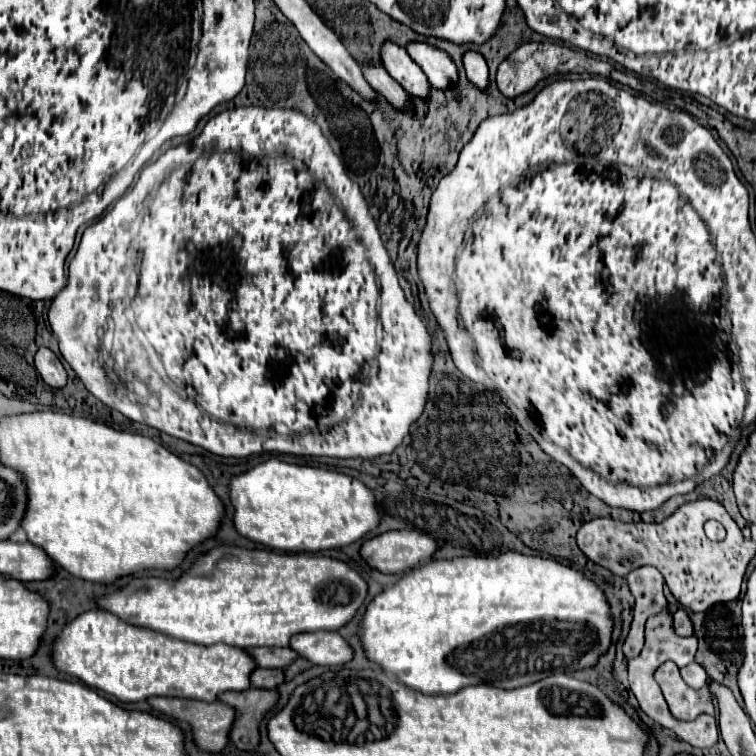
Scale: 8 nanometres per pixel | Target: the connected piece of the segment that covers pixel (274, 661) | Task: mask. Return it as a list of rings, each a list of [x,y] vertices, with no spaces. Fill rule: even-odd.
[[[262,647],[262,649],[248,649],[258,667],[288,667],[290,663],[294,663],[298,659],[298,653],[290,647]]]

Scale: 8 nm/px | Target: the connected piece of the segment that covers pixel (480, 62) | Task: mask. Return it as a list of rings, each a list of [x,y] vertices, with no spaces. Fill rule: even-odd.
[[[468,51],[468,53],[464,53],[464,67],[466,67],[468,81],[474,83],[478,89],[486,91],[490,85],[490,79],[488,79],[488,65],[486,65],[484,57],[476,51]]]

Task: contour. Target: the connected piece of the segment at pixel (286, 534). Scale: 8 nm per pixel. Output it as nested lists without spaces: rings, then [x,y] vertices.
[[[274,457],[238,477],[232,477],[230,497],[232,497],[232,505],[236,509],[234,523],[236,523],[238,533],[256,543],[262,543],[270,549],[278,549],[278,551],[316,553],[316,551],[346,547],[354,541],[362,539],[366,533],[374,531],[382,519],[380,509],[376,505],[374,491],[370,487],[366,487],[360,479],[350,477],[346,473],[330,471],[330,469],[284,463]]]

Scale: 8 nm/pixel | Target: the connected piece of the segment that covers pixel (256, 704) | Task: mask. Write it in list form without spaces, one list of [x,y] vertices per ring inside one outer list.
[[[250,687],[246,691],[228,691],[218,699],[238,711],[238,719],[230,731],[230,741],[242,751],[256,749],[260,745],[260,723],[278,703],[278,691]]]

